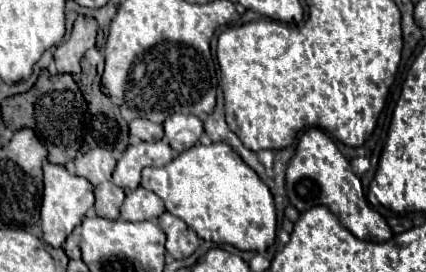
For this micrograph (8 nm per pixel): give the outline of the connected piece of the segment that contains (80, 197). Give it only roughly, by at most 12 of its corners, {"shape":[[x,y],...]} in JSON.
{"shape":[[43,166],[43,240],[61,248],[93,206],[89,180]]}

